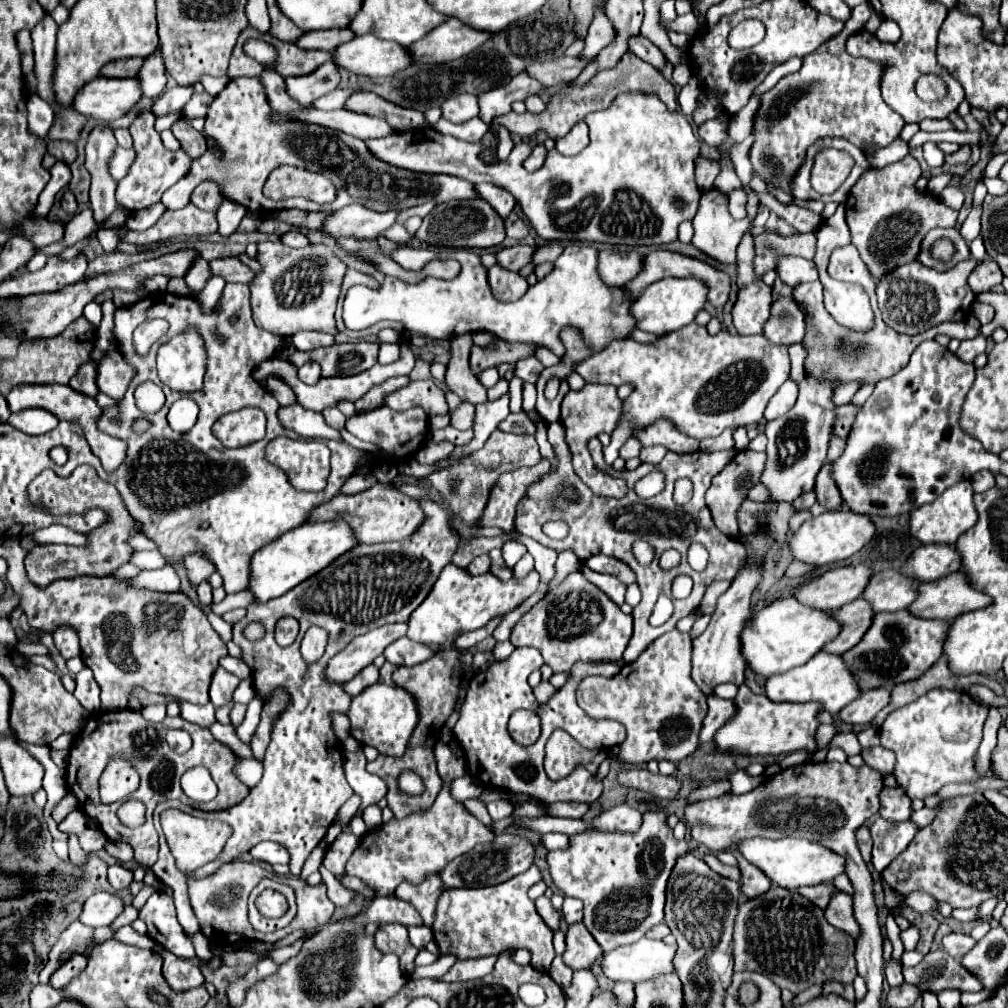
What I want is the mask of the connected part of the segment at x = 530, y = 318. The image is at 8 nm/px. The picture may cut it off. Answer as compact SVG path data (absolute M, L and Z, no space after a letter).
M570 244L566 246L566 250L560 254L560 258L554 262L554 270L544 278L544 280L538 280L534 286L528 288L528 292L518 300L518 302L498 302L494 300L490 288L488 288L488 282L486 282L486 268L482 268L480 264L480 258L468 248L444 248L439 252L432 252L431 249L416 249L410 248L410 246L400 246L392 258L404 266L406 270L422 270L428 262L432 260L458 260L462 270L456 278L452 280L438 280L434 276L426 276L422 282L418 284L406 284L398 278L390 278L386 276L386 280L380 284L378 290L374 288L368 288L368 286L352 286L346 294L346 312L344 312L344 324L348 330L364 330L364 328L370 328L372 324L380 322L380 320L392 320L392 322L402 322L404 328L408 332L414 332L414 334L422 334L422 336L430 336L434 340L452 340L454 336L460 336L464 332L478 332L478 330L486 330L486 332L492 332L496 334L498 338L506 340L506 342L534 342L534 344L540 344L548 350L552 350L556 356L564 356L564 346L558 338L558 332L560 328L564 326L576 326L582 330L584 334L584 340L596 350L600 352L604 346L608 346L608 342L616 340L616 338L626 338L630 330L634 330L634 322L632 322L632 316L628 312L630 308L630 302L632 298L628 298L624 294L624 288L612 288L612 286L606 286L600 278L598 278L598 272L596 272L596 256L598 256L598 250L590 244Z

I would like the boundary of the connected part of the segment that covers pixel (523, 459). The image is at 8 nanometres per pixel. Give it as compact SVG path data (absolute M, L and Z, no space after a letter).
M494 430L490 434L490 438L486 440L482 450L478 450L476 454L464 458L462 462L450 464L448 468L442 468L442 470L430 474L428 480L440 492L442 500L446 502L446 506L454 514L458 514L458 518L466 526L478 528L480 526L480 518L482 518L482 514L486 510L486 504L488 504L488 498L490 498L490 490L498 482L498 478L504 472L518 470L520 466L534 466L540 458L542 456L538 452L538 444L536 444L534 436L520 436L520 434Z

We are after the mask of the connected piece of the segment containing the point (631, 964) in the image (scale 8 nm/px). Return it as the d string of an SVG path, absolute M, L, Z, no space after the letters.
M642 938L630 946L620 946L602 954L602 970L610 980L642 982L660 974L674 972L672 956L676 946L668 946L660 940Z

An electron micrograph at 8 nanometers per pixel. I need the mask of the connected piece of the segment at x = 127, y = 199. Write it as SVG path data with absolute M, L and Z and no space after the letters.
M142 110L140 114L136 114L136 118L132 120L128 130L134 138L134 150L138 152L138 156L136 156L136 162L132 164L132 170L128 172L128 176L118 182L116 200L118 200L118 204L126 206L128 210L142 210L142 208L148 208L148 206L160 202L160 196L164 194L164 190L168 190L172 184L176 184L188 172L192 158L184 150L170 152L164 148L160 134L154 130L154 114L150 110Z

